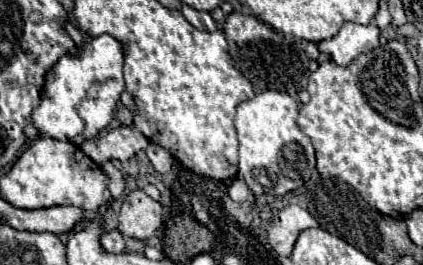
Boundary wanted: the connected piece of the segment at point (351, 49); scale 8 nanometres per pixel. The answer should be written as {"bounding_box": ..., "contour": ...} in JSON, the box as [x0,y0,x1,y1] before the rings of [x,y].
{"bounding_box":[318,24,380,66],"contour":[[[342,24],[340,32],[324,42],[318,42],[318,50],[328,54],[338,66],[348,66],[354,58],[380,46],[380,30],[376,24]]]}

